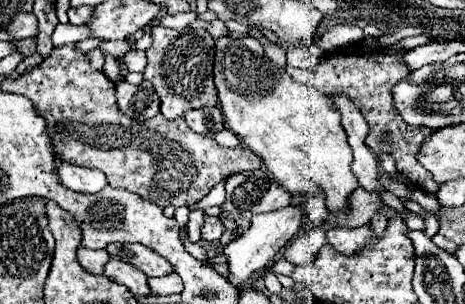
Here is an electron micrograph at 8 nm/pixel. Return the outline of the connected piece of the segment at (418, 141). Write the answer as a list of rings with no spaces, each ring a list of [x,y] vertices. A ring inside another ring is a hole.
[[[349,46],[349,48],[341,48],[337,50],[335,56],[329,56],[329,58],[323,58],[319,62],[319,66],[313,70],[313,76],[309,80],[309,86],[319,90],[319,92],[345,92],[351,102],[359,108],[359,112],[363,114],[365,122],[369,124],[369,136],[367,136],[367,146],[375,152],[375,154],[381,154],[381,152],[389,152],[395,156],[395,162],[397,162],[397,172],[405,174],[405,178],[429,192],[429,194],[435,194],[439,184],[431,178],[431,174],[417,162],[415,154],[417,150],[421,148],[423,140],[433,134],[435,130],[429,130],[429,128],[415,128],[415,126],[407,126],[401,116],[397,114],[397,110],[393,108],[393,102],[391,102],[391,88],[407,76],[409,68],[405,68],[405,64],[401,64],[399,60],[403,60],[403,54],[405,52],[399,52],[399,54],[385,54],[385,52],[367,52],[365,48],[361,46]]]

